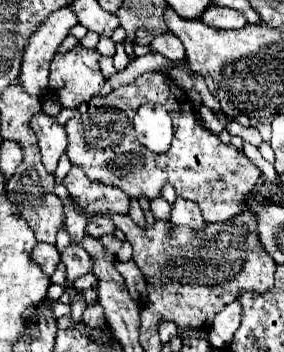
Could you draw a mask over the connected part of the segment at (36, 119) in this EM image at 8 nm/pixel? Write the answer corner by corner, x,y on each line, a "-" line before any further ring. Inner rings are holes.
38,112
30,120
30,128
34,130
38,138
38,146
42,150
42,164
48,168
48,172
56,172
60,156
66,152
66,132
64,126
58,124
52,116

